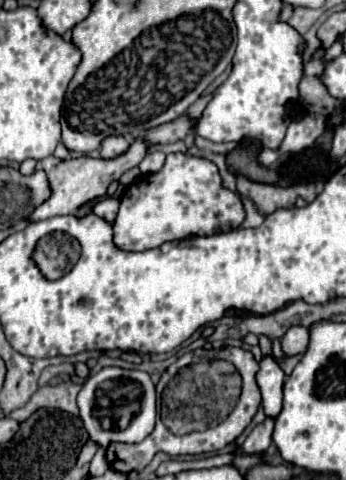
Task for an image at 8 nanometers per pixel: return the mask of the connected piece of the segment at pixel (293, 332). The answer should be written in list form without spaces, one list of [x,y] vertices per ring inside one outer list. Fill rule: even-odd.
[[[292,326],[284,338],[282,338],[282,352],[284,356],[296,356],[302,354],[308,346],[308,328],[304,326]]]

